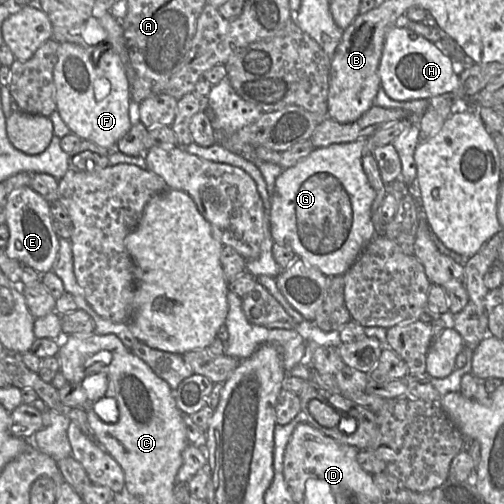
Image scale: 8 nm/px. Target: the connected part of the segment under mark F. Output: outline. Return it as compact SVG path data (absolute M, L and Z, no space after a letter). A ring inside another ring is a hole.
M64 42L60 43L54 67L55 102L57 111L72 134L82 140L110 149L131 129L129 117L130 86L124 65L119 55L108 49L97 62L93 63L92 55L96 46L81 46ZM104 77L109 80L110 93L103 99L95 97L97 80Z

